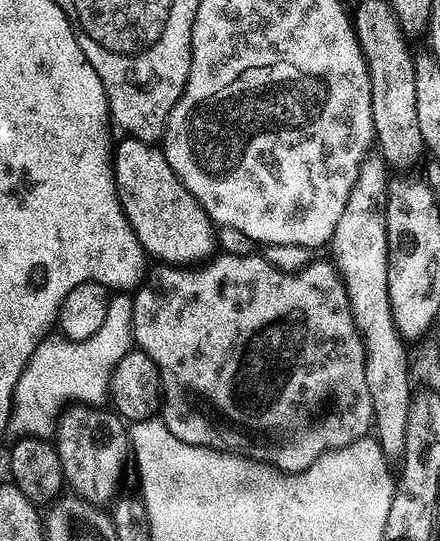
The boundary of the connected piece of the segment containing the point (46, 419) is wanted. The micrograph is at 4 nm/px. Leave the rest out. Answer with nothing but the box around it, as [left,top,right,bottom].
[11,294,133,438]

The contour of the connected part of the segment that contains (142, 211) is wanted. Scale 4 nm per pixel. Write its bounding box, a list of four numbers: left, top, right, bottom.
[112,138,218,266]

